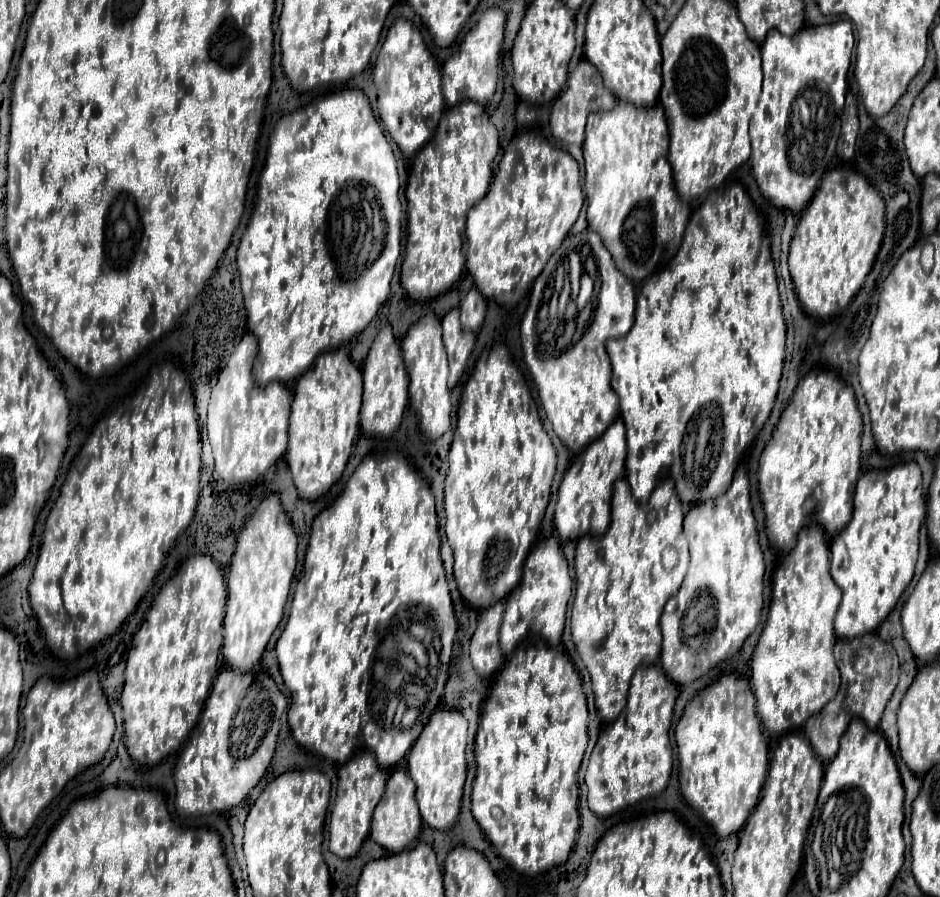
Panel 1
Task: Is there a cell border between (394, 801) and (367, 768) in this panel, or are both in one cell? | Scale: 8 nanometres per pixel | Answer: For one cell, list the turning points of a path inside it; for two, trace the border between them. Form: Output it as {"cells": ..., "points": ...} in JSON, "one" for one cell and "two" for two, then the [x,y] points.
{"cells":"two","points":[[369,836],[375,808],[382,800],[382,797],[384,797],[384,791],[386,791],[389,771]]}

